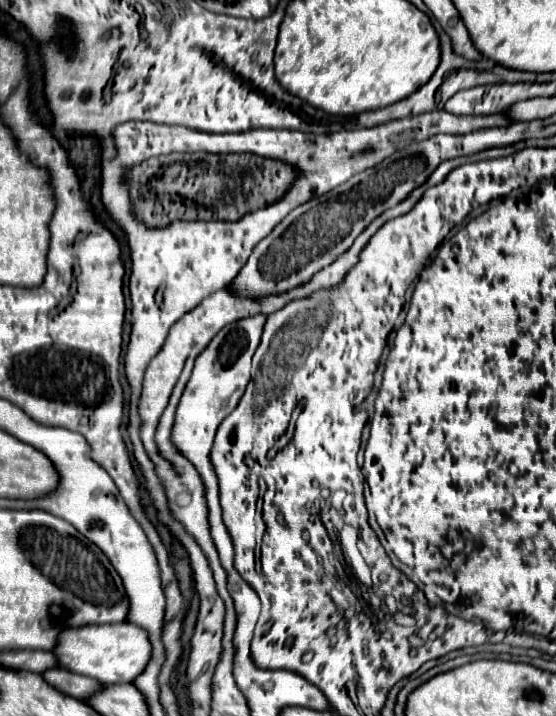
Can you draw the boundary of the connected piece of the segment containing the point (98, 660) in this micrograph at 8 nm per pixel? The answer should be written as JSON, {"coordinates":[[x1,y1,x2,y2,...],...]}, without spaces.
{"coordinates":[[131,622,87,624,83,628,63,628,63,632,59,632,55,652,63,652,63,656,55,656,59,668,67,668,69,672,81,676,91,676,101,684,119,684,133,682,143,672,151,656,151,644,147,632]]}

